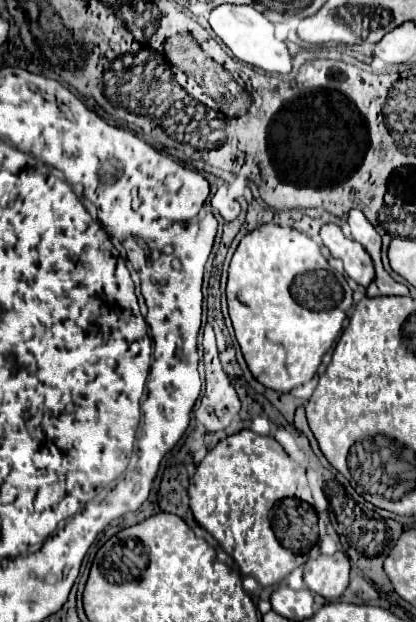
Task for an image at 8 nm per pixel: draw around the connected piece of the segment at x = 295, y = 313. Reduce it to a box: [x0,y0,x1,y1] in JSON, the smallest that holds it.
[225,224,351,392]

